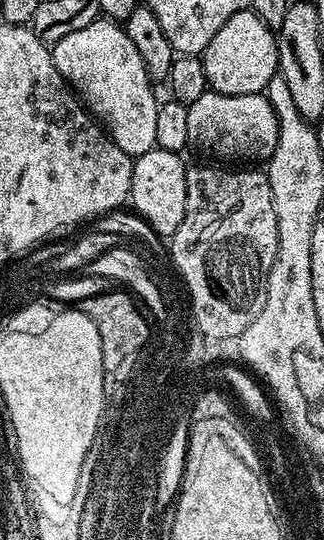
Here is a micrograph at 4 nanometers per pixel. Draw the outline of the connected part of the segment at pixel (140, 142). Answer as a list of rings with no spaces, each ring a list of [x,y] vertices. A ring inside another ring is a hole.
[[[99,19],[88,23],[88,27],[80,27],[80,31],[71,31],[69,35],[64,35],[64,39],[60,39],[51,48],[50,54],[56,63],[56,71],[60,71],[66,84],[84,102],[85,108],[95,118],[100,119],[116,147],[120,147],[120,151],[124,151],[133,159],[155,148],[156,111],[160,101],[159,98],[154,98],[155,86],[144,67],[144,59],[140,59],[140,51],[136,51],[132,39],[128,39],[125,28],[119,22]]]

